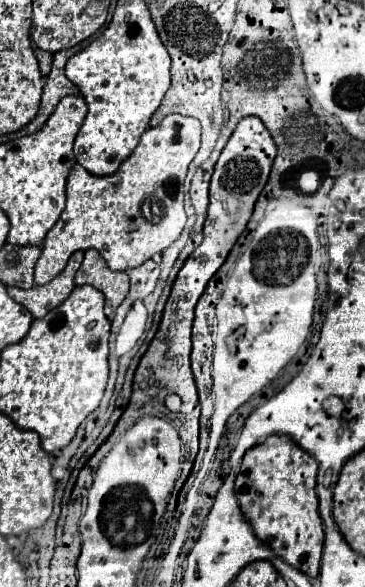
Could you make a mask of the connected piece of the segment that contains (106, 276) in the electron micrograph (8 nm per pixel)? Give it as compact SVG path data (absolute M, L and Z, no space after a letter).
M87 250L81 268L77 270L75 284L91 284L105 296L105 316L111 320L117 306L129 292L129 276L125 272L113 272L97 250Z

